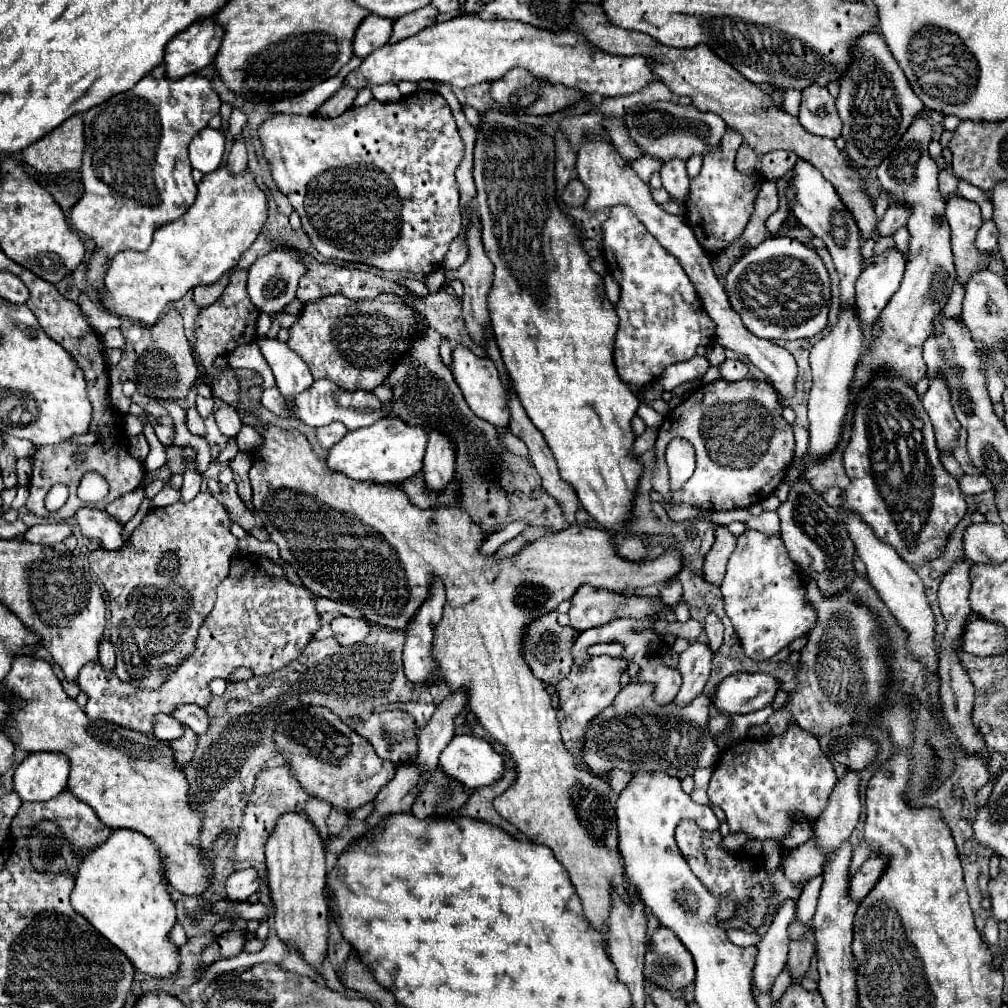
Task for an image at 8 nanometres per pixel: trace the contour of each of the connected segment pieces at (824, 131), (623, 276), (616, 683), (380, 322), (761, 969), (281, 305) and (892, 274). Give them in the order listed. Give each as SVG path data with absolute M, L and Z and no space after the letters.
M810 86L802 90L802 104L798 114L800 124L818 136L836 140L842 130L840 116L836 114L836 100L822 86Z
M614 206L602 230L604 258L612 276L622 286L620 302L616 304L620 316L614 342L616 370L630 386L646 386L654 382L666 366L690 360L698 346L708 346L716 336L716 324L706 310L702 310L700 296L680 262L648 234L646 226L628 206Z
M592 656L590 658L590 662L588 662L588 666L572 666L572 670L568 672L568 676L566 678L562 678L562 680L558 680L554 686L552 686L552 692L554 692L554 698L556 698L556 704L558 704L558 712L560 712L560 728L562 728L562 742L564 742L564 746L566 746L566 750L572 754L572 758L576 760L576 764L582 768L582 770L588 770L588 772L592 772L590 768L588 768L588 764L584 762L584 758L582 758L582 754L584 754L584 742L586 742L586 738L584 738L584 730L586 730L586 726L588 726L588 722L592 720L592 718L596 718L596 714L600 714L600 710L604 710L604 708L608 708L610 704L612 704L612 700L616 698L616 694L620 692L620 676L626 672L626 668L628 668L628 662L624 662L624 658L612 658L612 656Z
M338 294L324 296L302 308L296 324L290 328L288 346L302 356L316 380L328 378L344 390L374 390L392 372L392 362L396 364L396 360L410 350L410 342L420 338L416 334L422 334L424 328L428 328L426 318L394 294L380 294L374 300L350 300Z
M792 900L784 902L778 910L772 926L756 944L758 956L754 964L754 984L760 992L768 992L776 980L776 976L784 970L788 956L788 926L796 914L796 906Z
M274 248L266 256L260 256L248 270L248 294L256 308L266 314L276 314L284 310L294 298L298 280L306 274L306 266L302 258L292 248Z
M886 250L874 256L872 264L856 280L856 314L862 326L872 326L892 294L898 290L904 274L900 250Z

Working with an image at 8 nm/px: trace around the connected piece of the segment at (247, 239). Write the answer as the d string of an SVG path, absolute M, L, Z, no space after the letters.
M220 166L202 176L194 204L176 222L160 226L148 250L124 250L112 258L98 298L112 314L152 326L168 302L180 300L188 290L200 284L212 284L232 270L256 240L266 218L266 194L256 184L252 172L244 170L242 174L232 174L226 166Z

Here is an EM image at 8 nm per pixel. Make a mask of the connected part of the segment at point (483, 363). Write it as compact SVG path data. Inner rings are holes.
M456 346L452 352L452 374L470 406L470 410L474 410L480 418L488 420L496 428L505 428L509 425L510 410L508 410L508 390L510 386L506 386L500 378L500 372L496 370L494 362L490 358L478 358L476 354L472 354L466 346Z

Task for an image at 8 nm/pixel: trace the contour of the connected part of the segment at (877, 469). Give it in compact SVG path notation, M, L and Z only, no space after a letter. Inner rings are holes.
M880 376L860 392L852 438L844 450L844 468L850 478L850 486L844 490L848 510L864 518L864 522L872 526L872 532L882 542L888 542L900 558L904 558L904 562L910 566L922 566L942 554L946 538L964 518L966 502L960 494L958 480L944 470L938 458L932 422L922 406L922 400L904 380ZM898 442L904 444L904 450L898 450Z

